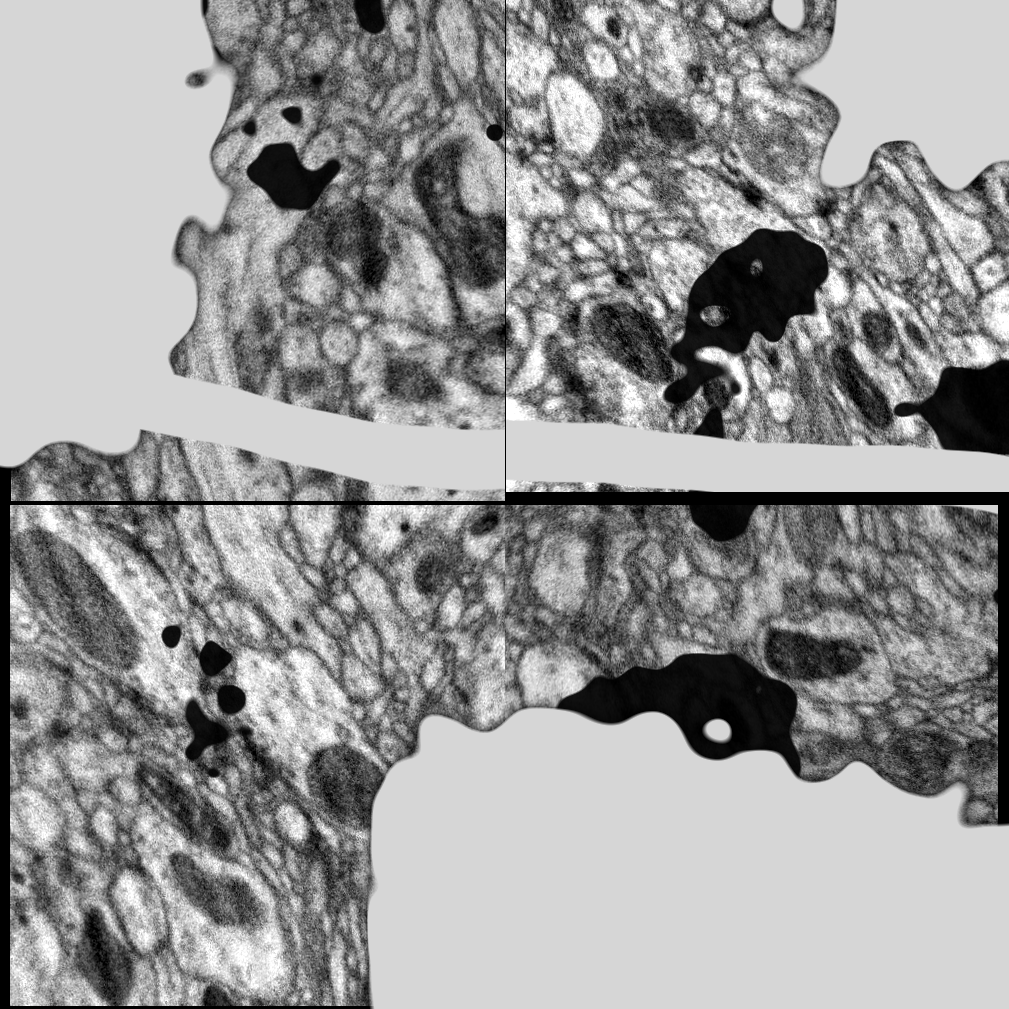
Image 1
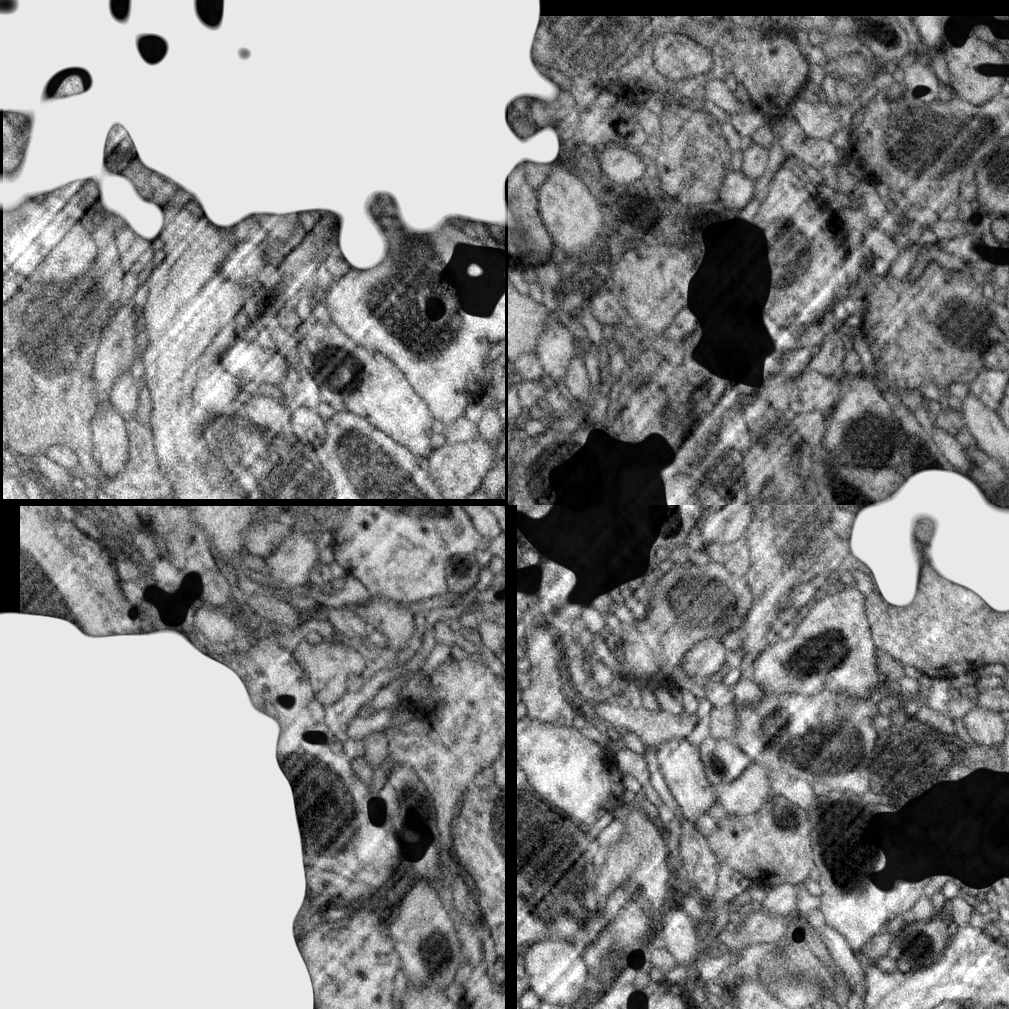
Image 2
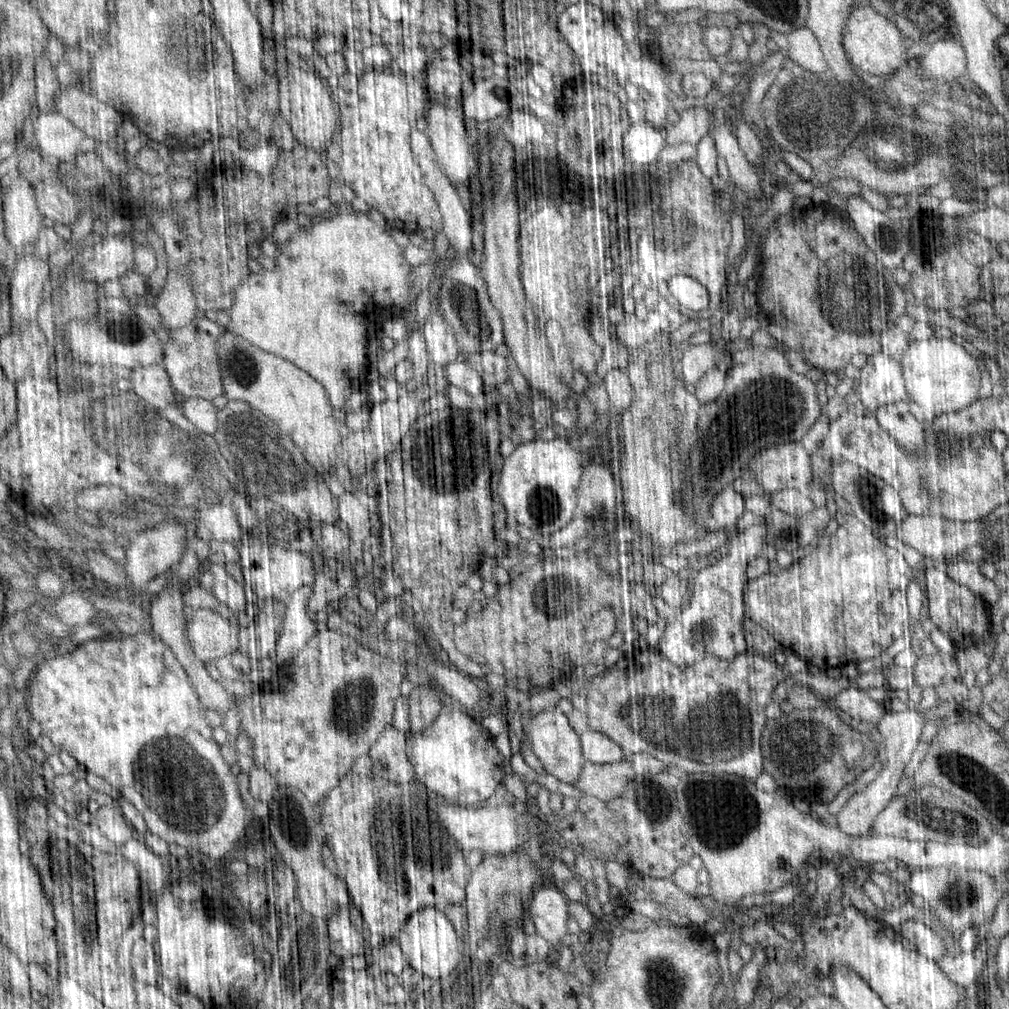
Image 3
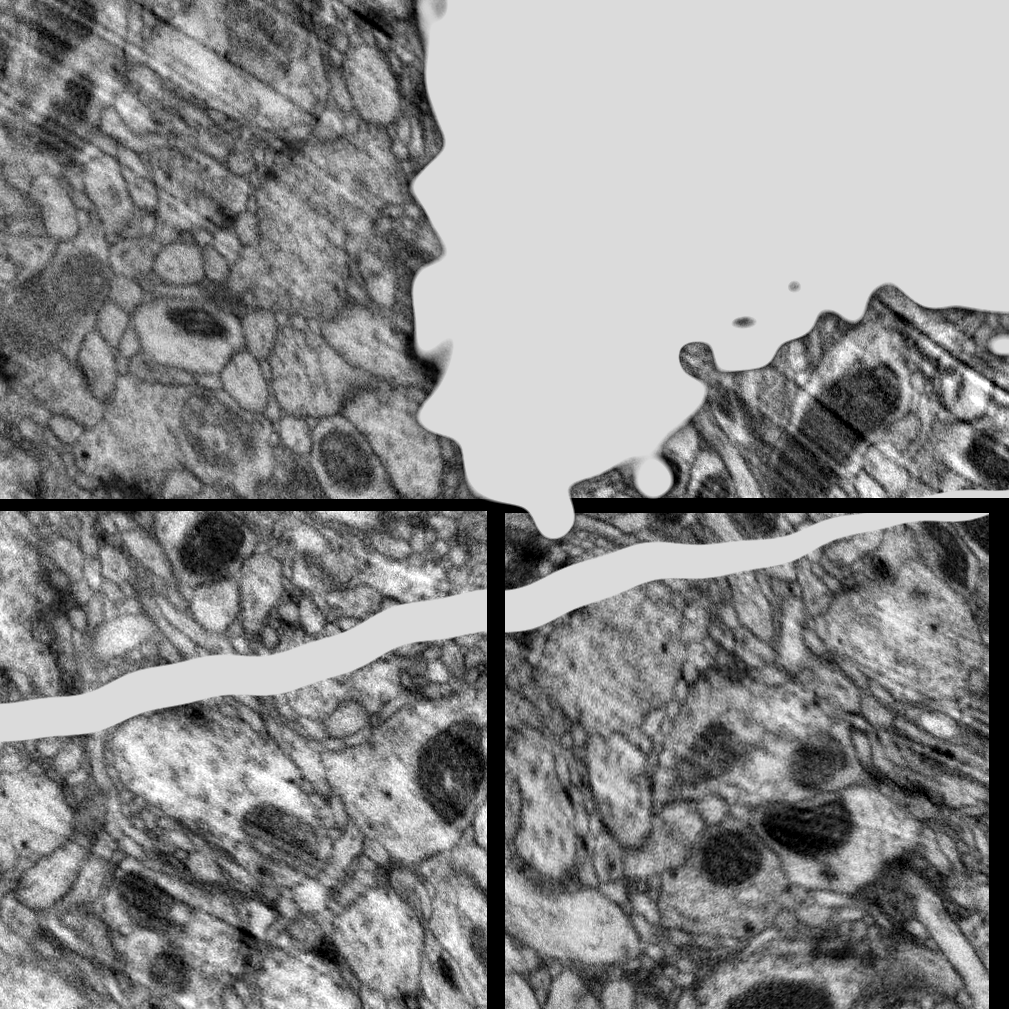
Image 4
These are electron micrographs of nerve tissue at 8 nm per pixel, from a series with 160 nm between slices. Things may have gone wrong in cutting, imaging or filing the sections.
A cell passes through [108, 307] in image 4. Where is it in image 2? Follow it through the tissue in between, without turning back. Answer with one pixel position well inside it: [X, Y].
[125, 395]

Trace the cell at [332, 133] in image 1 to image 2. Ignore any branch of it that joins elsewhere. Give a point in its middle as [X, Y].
[244, 262]

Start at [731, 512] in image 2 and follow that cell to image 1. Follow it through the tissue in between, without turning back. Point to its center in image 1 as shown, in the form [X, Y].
[782, 405]

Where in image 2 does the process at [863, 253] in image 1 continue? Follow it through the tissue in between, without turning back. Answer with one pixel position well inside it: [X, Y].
[932, 330]

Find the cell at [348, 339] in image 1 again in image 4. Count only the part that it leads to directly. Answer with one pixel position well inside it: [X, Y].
[295, 433]

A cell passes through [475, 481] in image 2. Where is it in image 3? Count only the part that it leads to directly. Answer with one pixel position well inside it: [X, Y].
[390, 422]

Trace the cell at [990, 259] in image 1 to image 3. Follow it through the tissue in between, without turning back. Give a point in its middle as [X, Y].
[879, 382]

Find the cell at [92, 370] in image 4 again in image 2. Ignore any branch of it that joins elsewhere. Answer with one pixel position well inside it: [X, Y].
[111, 441]

